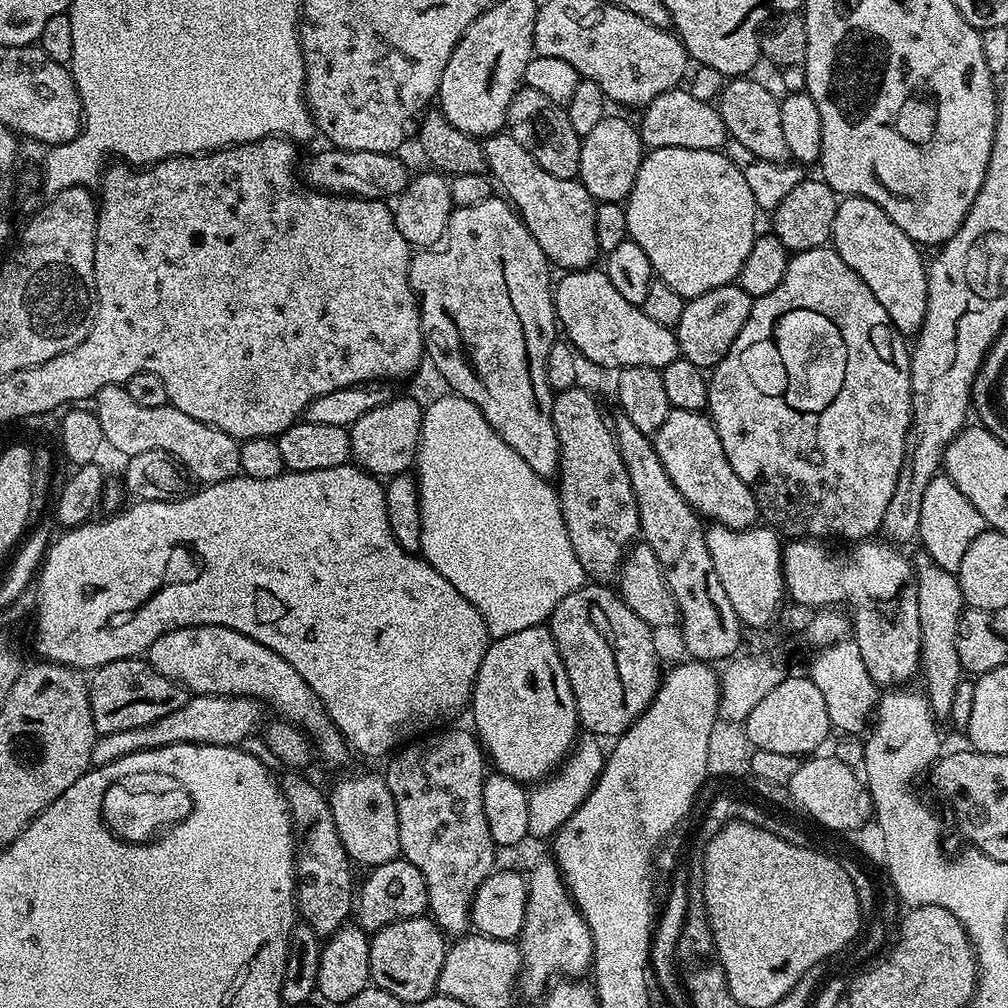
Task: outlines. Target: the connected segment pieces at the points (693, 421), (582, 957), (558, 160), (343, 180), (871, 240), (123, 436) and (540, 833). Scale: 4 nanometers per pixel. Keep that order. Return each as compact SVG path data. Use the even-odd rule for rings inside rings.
M674 408L666 414L666 422L656 432L654 443L670 482L678 488L678 494L701 517L721 524L727 528L751 528L757 523L758 509L754 494L734 474L734 466L722 450L722 442L716 433L716 427L704 412Z
M555 863L540 864L527 873L526 879L526 918L518 937L522 965L518 988L521 993L524 991L528 996L539 997L559 977L556 976L559 972L569 972L572 975L569 977L580 978L587 968L589 971L593 967L592 935Z
M524 86L519 92L512 95L512 101L508 107L508 124L510 134L546 170L546 174L554 174L554 178L566 178L575 180L580 175L580 141L581 137L570 126L570 118L567 111L561 105L550 102L538 90Z
M329 147L327 151L310 157L302 164L303 183L317 192L327 192L334 196L357 196L363 200L395 198L410 179L410 171L399 160L399 155L334 147Z
M846 196L837 203L834 214L834 226L832 227L831 247L836 253L870 286L874 298L882 302L882 310L890 314L890 322L902 334L919 333L922 322L926 318L926 306L928 305L928 273L926 271L926 260L920 257L921 249L911 240L894 222L890 222L888 215L874 202L870 202L861 196Z
M108 384L96 392L94 411L101 423L105 445L116 452L124 452L125 457L143 452L167 452L185 469L188 467L204 486L230 480L240 472L240 446L233 436L198 422L198 418L190 418L190 414L182 414L182 410L169 403L137 406L123 386Z
M591 734L581 735L564 763L528 792L528 835L547 841L572 817L574 810L582 806L604 768L606 752L600 749L600 744L601 741Z

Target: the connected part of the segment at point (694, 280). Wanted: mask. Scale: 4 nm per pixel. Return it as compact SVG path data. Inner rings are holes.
M689 148L651 149L640 164L638 178L634 182L632 193L628 195L626 201L626 222L628 223L629 237L634 242L638 242L638 246L642 246L642 250L646 250L646 258L650 258L650 266L653 273L662 282L666 282L666 286L678 290L678 294L685 298L701 296L718 286L733 283L739 277L742 270L742 262L746 262L746 254L750 254L750 246L758 235L756 215L758 215L758 209L754 202L754 194L750 194L750 186L747 185L742 170L729 156L725 156L723 151L720 150L690 150Z

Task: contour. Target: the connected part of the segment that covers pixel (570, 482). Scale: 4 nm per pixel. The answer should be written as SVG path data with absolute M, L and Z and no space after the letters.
M583 386L555 393L552 417L560 447L560 509L572 554L578 558L581 573L589 572L593 581L615 581L626 549L640 536L640 519L613 429Z

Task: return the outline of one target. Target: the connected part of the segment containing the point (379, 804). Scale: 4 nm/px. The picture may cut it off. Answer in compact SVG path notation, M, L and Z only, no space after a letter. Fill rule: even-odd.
M360 772L357 776L344 776L327 793L327 800L338 838L352 862L365 864L365 869L371 870L400 856L398 810L383 775Z

